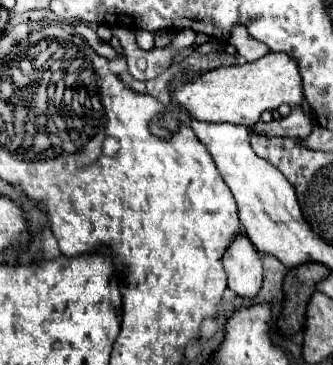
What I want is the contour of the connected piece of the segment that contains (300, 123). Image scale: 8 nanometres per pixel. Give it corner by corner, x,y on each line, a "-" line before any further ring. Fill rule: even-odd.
292,108
288,118
282,118
280,122
258,122
254,130
258,130
258,134
264,136
292,136
292,138
308,138
308,134
312,132
312,120
304,116
302,110

